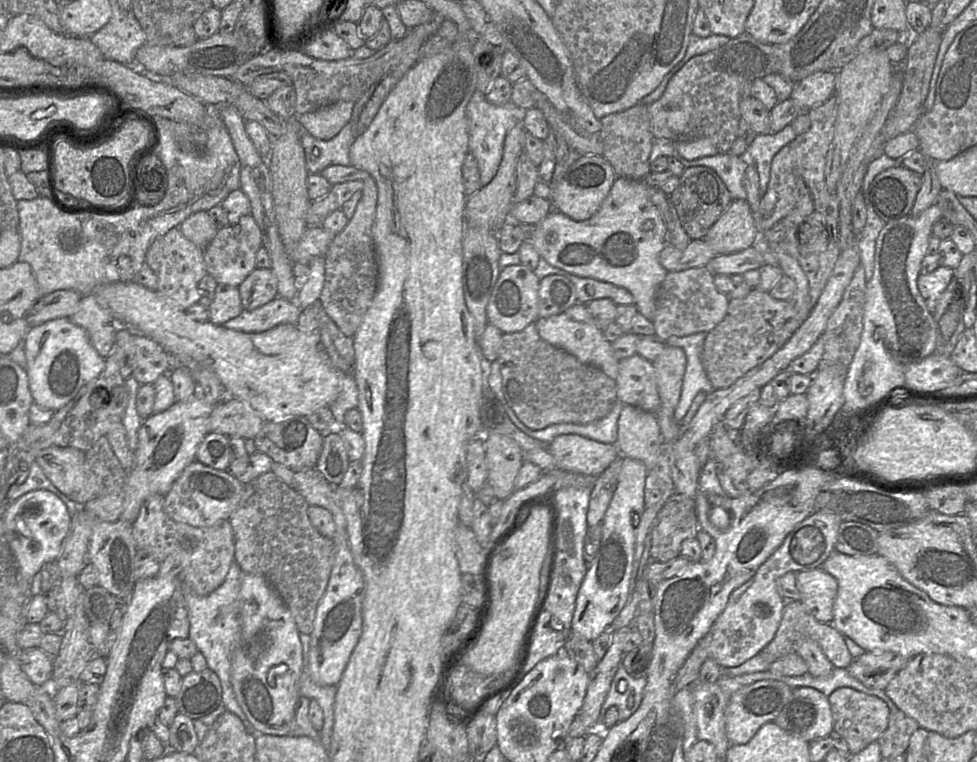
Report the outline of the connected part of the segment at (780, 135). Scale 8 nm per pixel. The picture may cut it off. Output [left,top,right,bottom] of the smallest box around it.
[746,123,797,195]

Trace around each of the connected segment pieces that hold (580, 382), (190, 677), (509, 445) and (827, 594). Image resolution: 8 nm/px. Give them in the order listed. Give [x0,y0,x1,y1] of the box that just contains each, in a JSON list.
[[497,322,617,430],[175,669,222,721],[484,434,524,500],[794,567,838,623]]

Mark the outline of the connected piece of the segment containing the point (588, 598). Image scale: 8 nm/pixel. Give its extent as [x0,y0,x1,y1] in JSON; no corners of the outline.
[572,458,646,642]

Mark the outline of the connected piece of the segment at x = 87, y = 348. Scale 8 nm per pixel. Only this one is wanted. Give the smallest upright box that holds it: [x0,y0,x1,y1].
[25,317,105,411]

